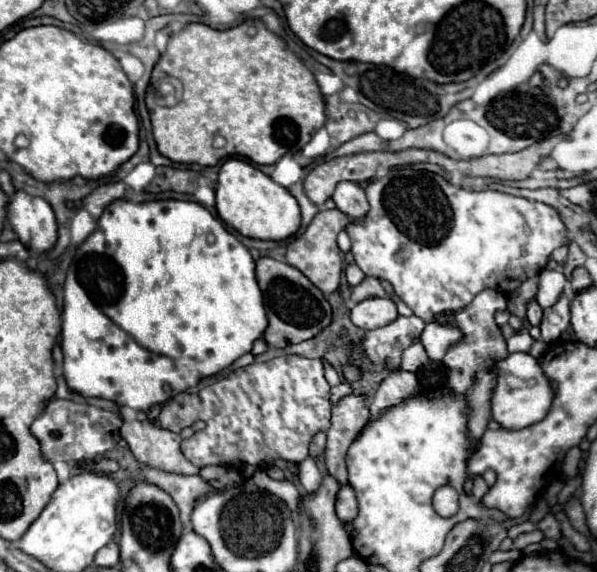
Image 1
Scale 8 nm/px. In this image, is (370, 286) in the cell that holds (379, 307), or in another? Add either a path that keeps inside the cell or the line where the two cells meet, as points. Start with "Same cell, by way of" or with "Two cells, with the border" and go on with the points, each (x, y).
Two cells, with the border (355, 303), (362, 302), (365, 298), (370, 297), (388, 297)

